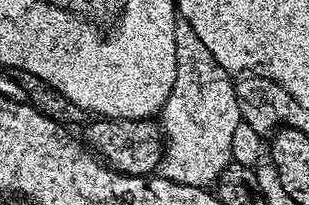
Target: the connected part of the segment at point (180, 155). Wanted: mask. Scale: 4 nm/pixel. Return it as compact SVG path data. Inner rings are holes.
M178 21L175 25L175 85L171 85L171 93L159 116L159 126L165 141L165 149L161 153L160 178L170 179L179 185L212 188L223 169L233 162L231 137L241 123L237 89L230 72L225 71L223 65L215 61L215 57L211 57L207 45L199 41L191 25Z

